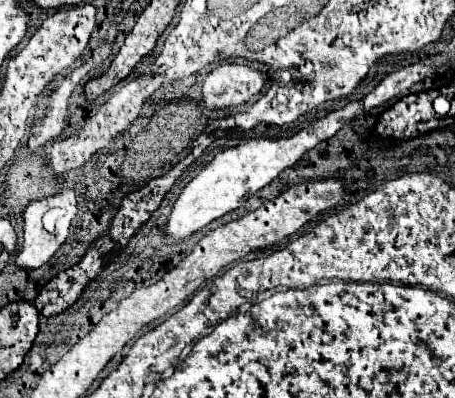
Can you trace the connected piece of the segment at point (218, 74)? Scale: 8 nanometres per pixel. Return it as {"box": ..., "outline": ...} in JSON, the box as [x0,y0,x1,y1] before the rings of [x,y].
{"box":[201,64,263,110],"outline":[[[219,64],[207,74],[201,100],[209,110],[223,110],[249,102],[263,86],[263,74],[245,64]]]}

